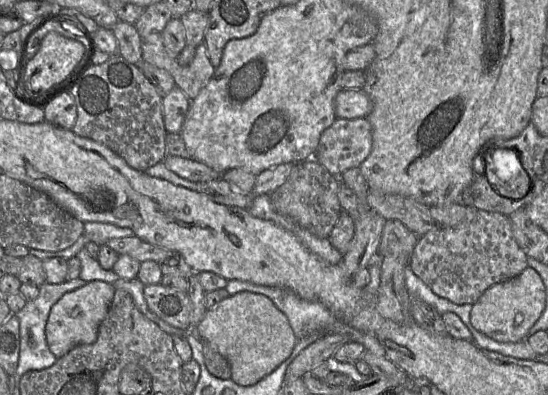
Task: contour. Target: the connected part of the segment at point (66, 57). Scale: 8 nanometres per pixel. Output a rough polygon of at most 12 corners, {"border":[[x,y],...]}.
{"border":[[49,32],[25,72],[43,94],[65,80],[89,49],[83,38]]}

